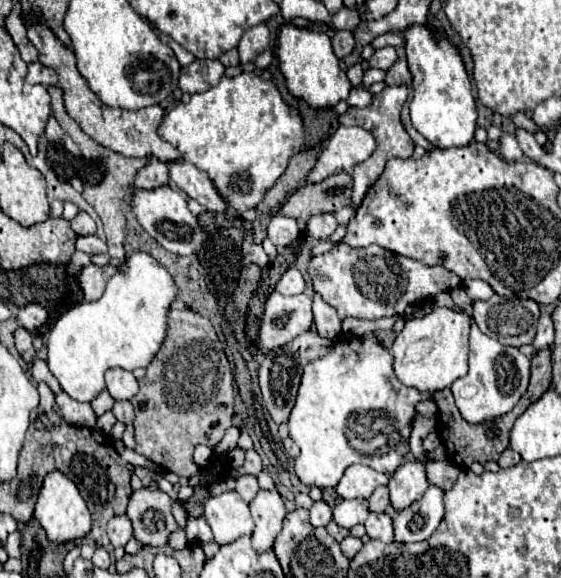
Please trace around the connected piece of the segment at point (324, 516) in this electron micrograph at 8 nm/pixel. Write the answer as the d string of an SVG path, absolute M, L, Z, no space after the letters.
M325 501L313 503L313 507L311 507L309 513L311 513L311 525L315 525L315 527L325 527L333 519L331 507Z

